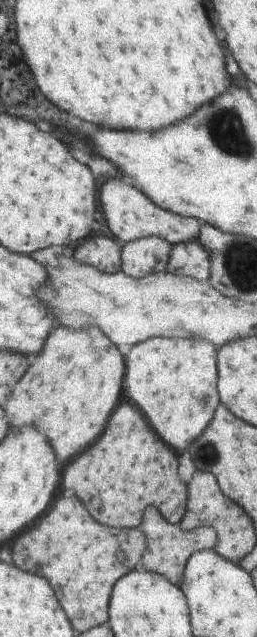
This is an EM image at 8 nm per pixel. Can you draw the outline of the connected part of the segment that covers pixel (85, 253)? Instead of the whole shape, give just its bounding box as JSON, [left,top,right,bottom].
[70,236,121,273]

